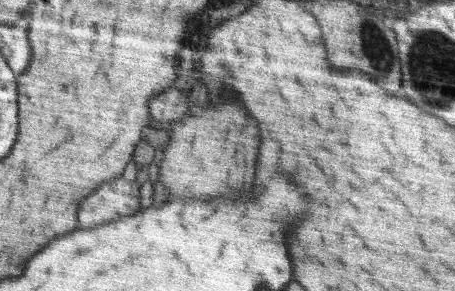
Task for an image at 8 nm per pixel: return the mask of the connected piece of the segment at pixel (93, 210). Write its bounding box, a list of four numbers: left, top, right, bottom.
[80,178,140,228]

